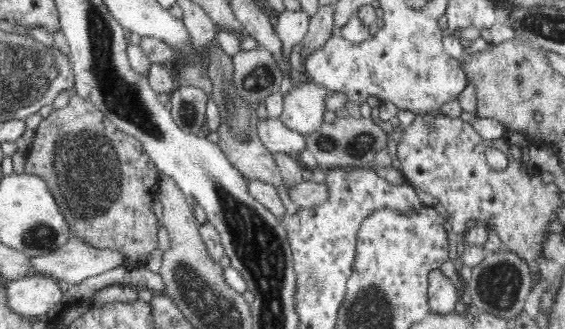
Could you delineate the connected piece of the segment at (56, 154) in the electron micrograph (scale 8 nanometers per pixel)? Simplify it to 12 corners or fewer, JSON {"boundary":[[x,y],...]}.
{"boundary":[[89,100],[38,124],[25,173],[71,235],[142,265],[160,171]]}

